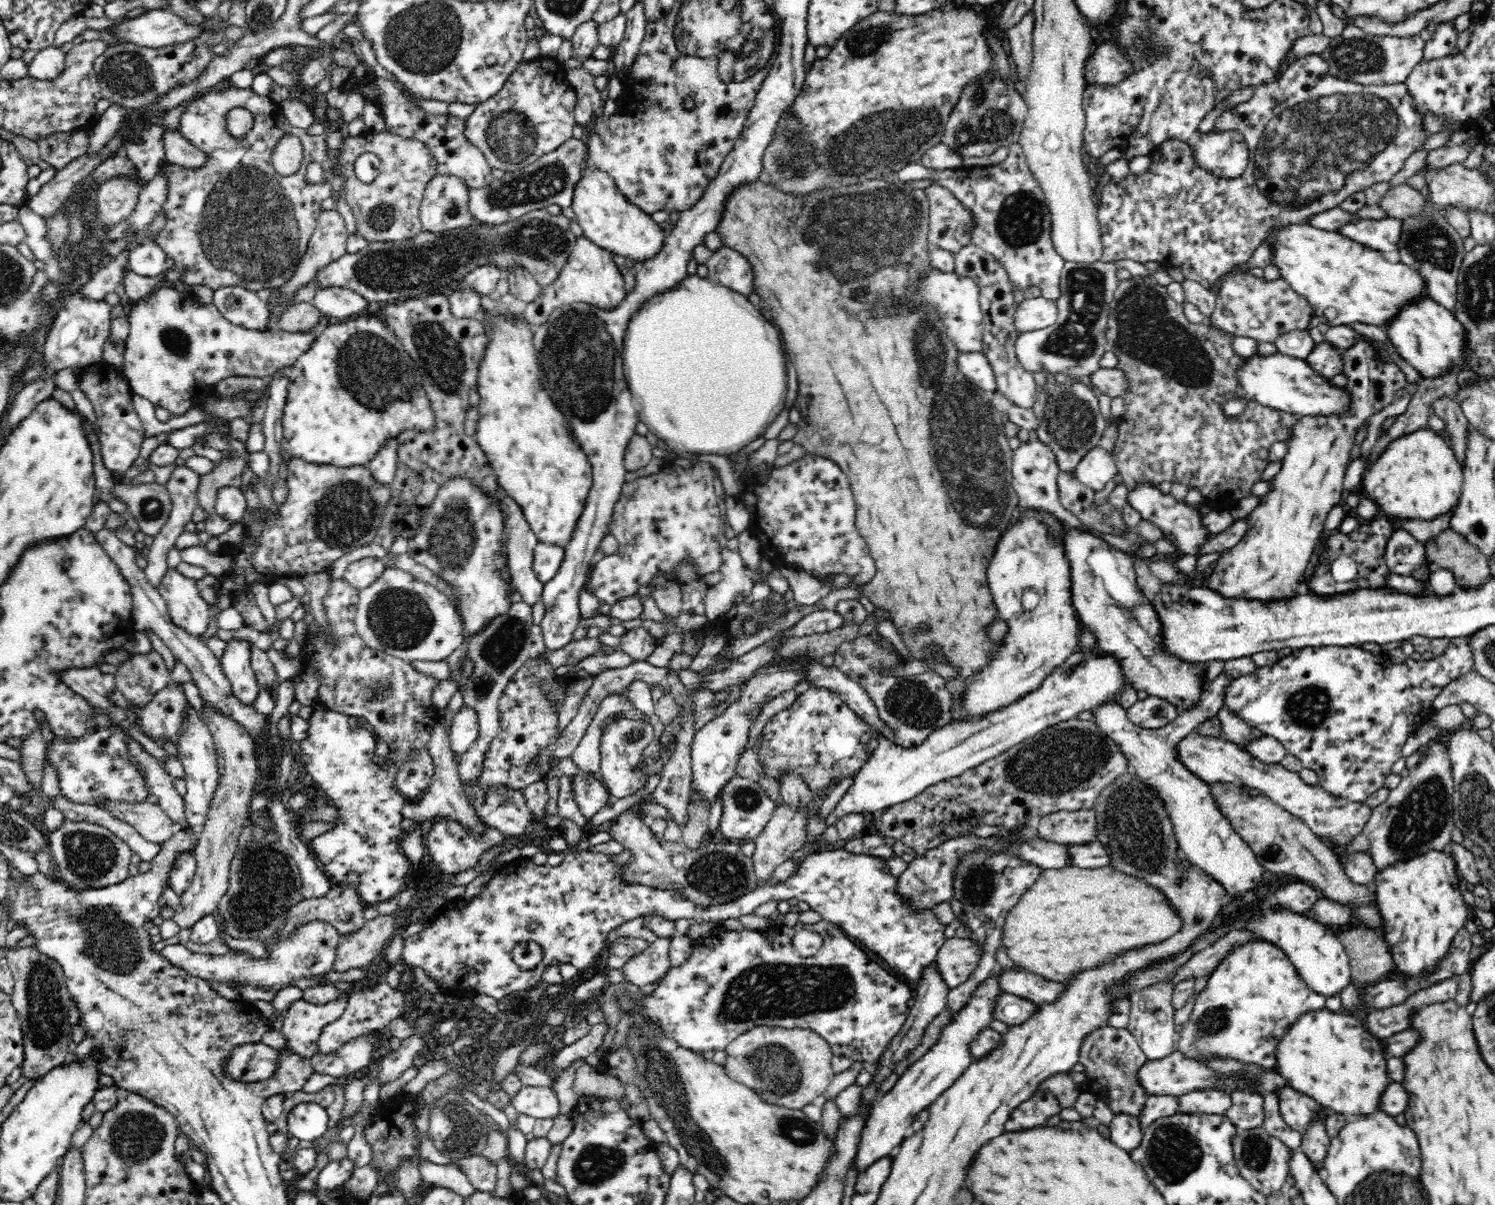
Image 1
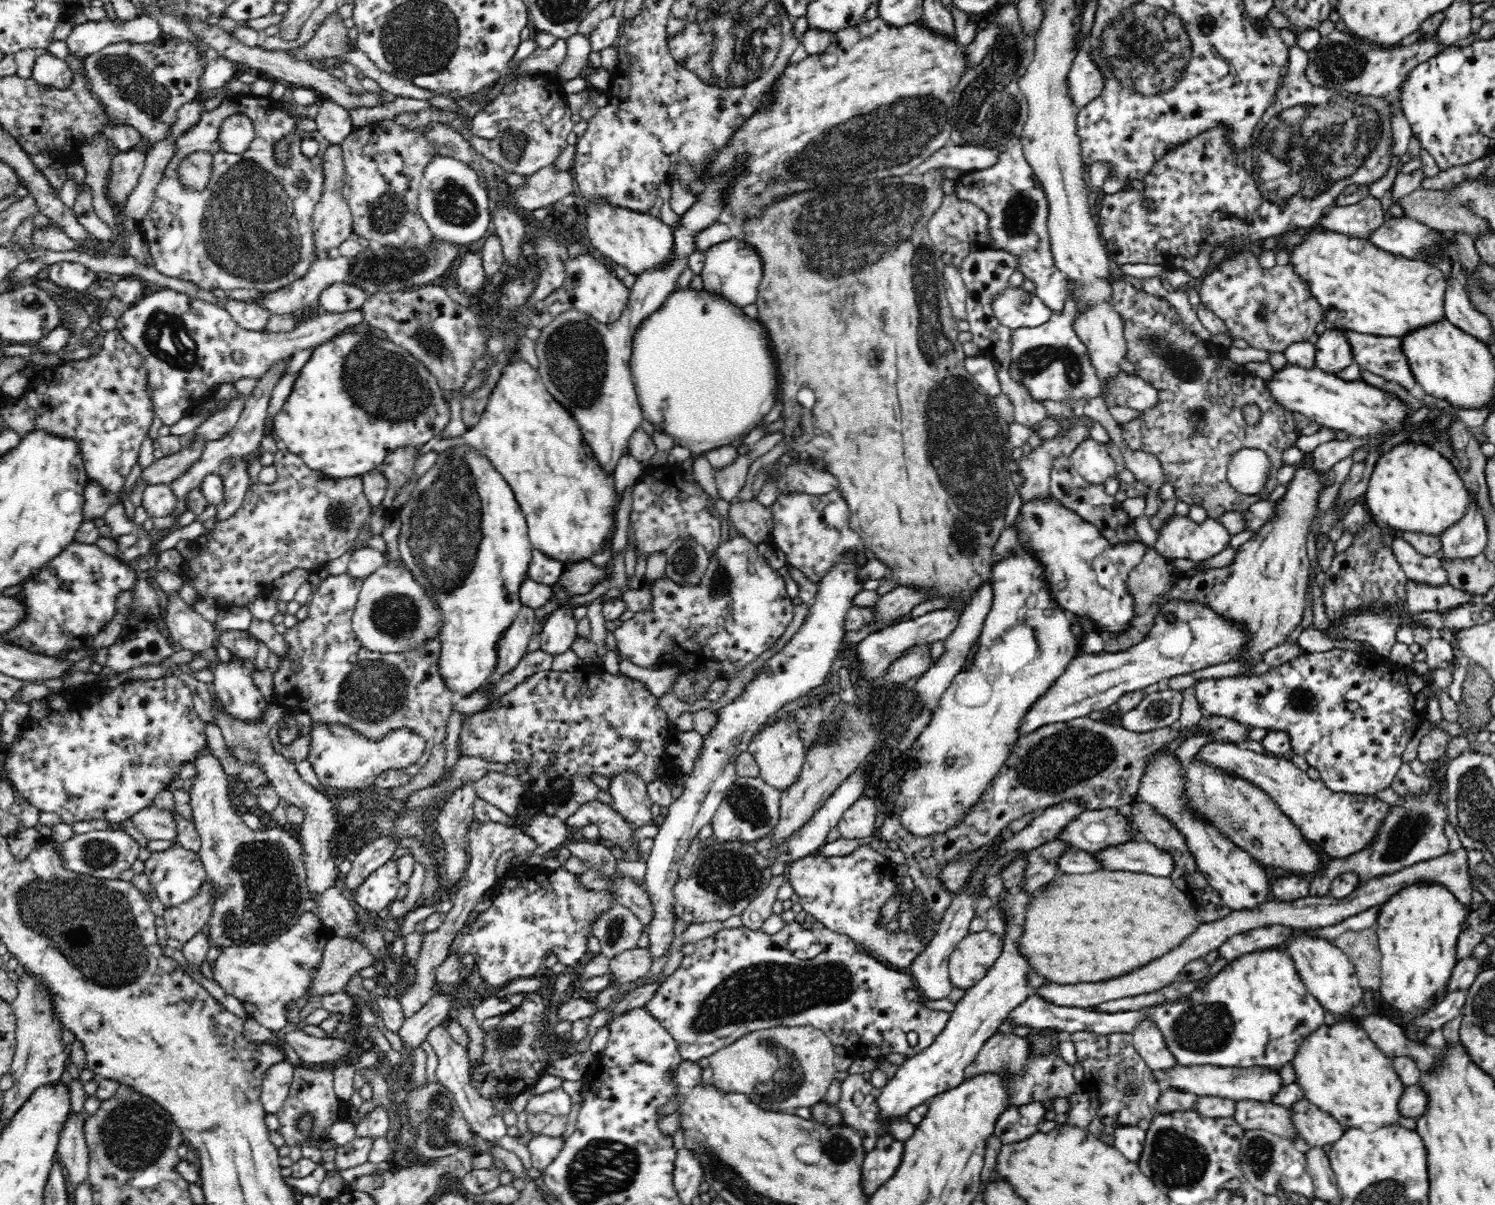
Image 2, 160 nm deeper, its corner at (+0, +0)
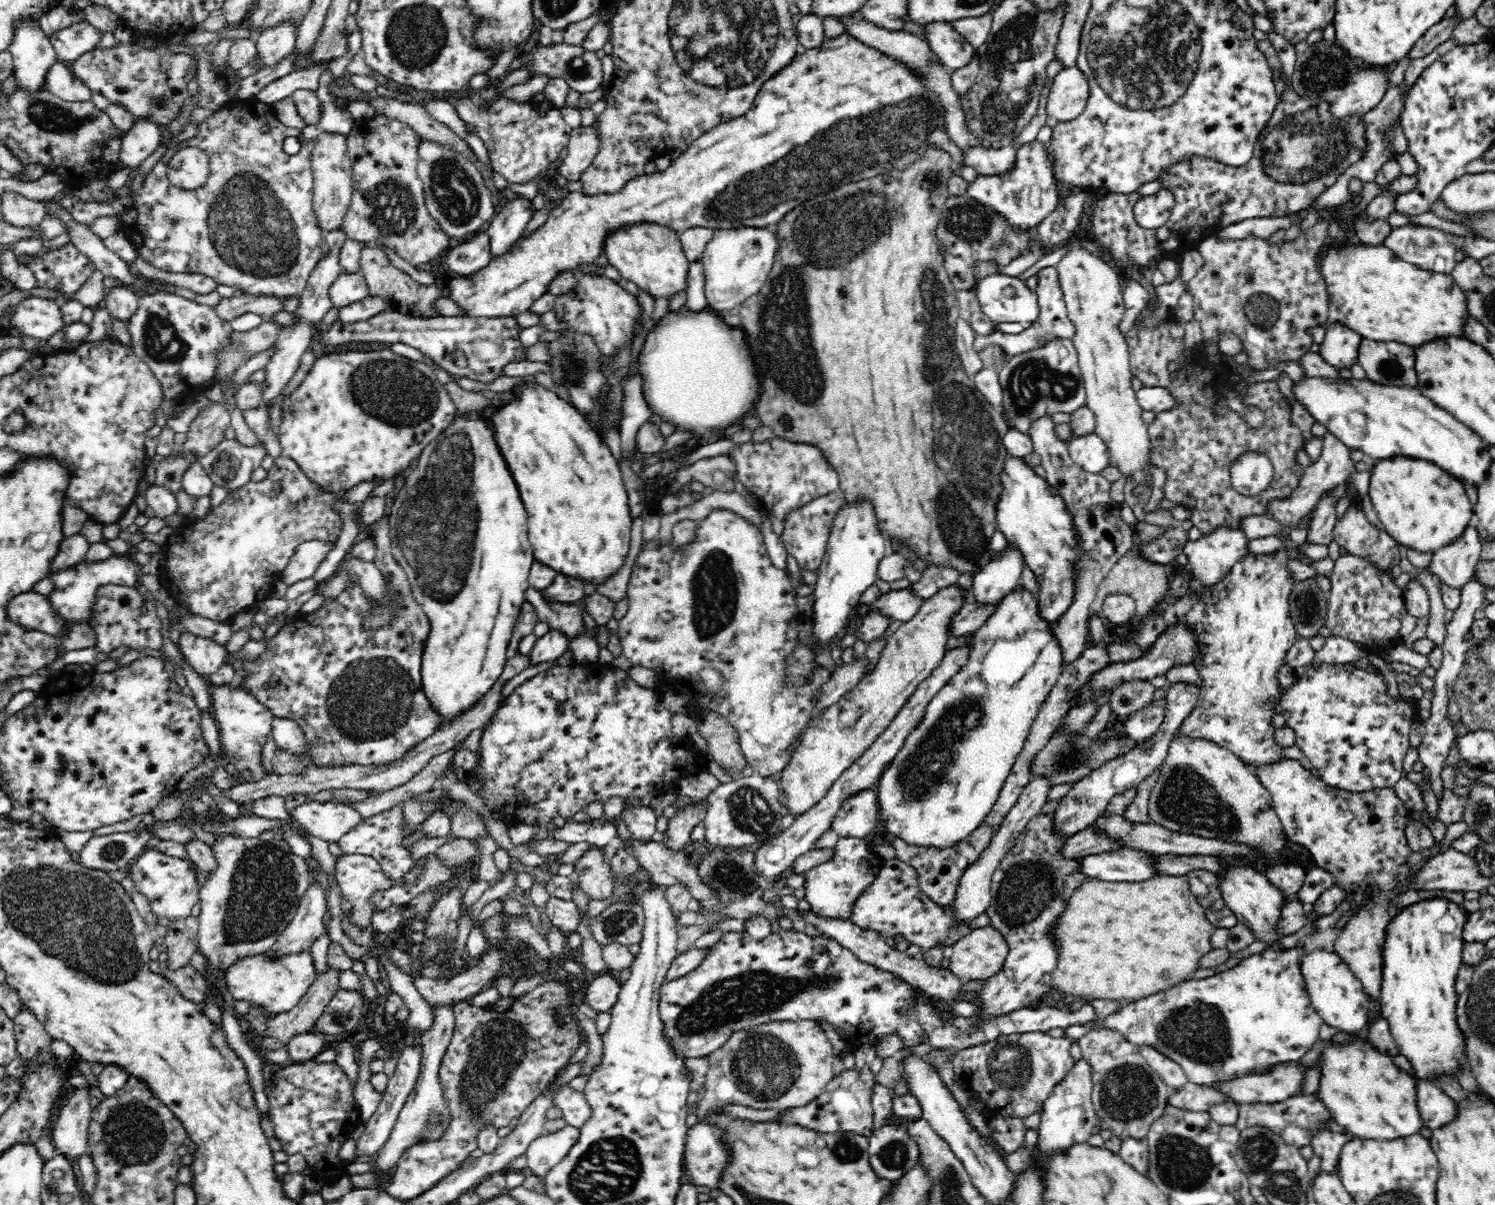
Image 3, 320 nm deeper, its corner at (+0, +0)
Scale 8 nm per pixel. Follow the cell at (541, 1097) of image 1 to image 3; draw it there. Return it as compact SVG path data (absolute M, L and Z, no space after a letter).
M562 1085L551 1096L553 1106L561 1110L563 1119L574 1128L578 1128L589 1117L589 1106L585 1103L582 1092L572 1090L568 1085Z

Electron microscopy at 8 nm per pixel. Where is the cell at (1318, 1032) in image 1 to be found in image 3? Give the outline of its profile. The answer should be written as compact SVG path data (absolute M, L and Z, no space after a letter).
M1366 1038L1328 1042L1322 1048L1316 1065L1319 1066L1320 1078L1315 1095L1325 1106L1329 1116L1350 1133L1362 1138L1393 1139L1418 1133L1424 1128L1415 1103L1416 1078L1400 1070L1391 1056L1380 1052Z

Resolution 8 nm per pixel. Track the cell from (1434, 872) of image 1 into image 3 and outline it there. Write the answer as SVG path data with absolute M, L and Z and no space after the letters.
M1428 898L1416 904L1401 908L1398 914L1388 922L1382 950L1382 970L1379 1001L1382 1017L1387 1018L1392 1037L1400 1047L1400 1054L1408 1058L1412 1064L1416 1079L1437 1078L1446 1073L1460 1070L1460 1064L1465 1064L1463 1054L1464 1037L1458 1027L1456 1003L1459 996L1455 986L1459 969L1462 965L1462 954L1465 942L1462 932L1469 914L1462 905L1448 898Z

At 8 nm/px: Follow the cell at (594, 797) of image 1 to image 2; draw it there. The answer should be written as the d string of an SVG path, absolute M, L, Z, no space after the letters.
M598 798L580 805L565 823L569 827L597 824L602 843L620 846L626 860L633 862L642 859L638 850L638 841L634 842L632 839L634 831L628 827L629 822L610 804Z

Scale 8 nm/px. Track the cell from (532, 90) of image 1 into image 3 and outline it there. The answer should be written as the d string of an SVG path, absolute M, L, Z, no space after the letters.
M502 95L501 97L495 98L494 102L487 108L479 106L474 100L452 100L451 102L456 105L458 116L464 122L468 122L468 124L474 126L472 134L484 143L489 156L489 164L508 183L533 182L533 179L537 175L540 175L552 162L558 159L562 149L567 146L570 132L573 129L562 118L560 108L549 107L548 110L542 110L530 98L522 101L522 99Z

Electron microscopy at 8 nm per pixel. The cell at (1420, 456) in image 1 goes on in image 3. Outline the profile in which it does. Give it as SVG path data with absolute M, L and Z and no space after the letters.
M1394 456L1394 458L1378 460L1372 468L1369 495L1382 526L1405 550L1416 548L1421 552L1434 552L1438 548L1454 542L1464 527L1473 522L1475 515L1475 505L1470 502L1462 482L1430 459Z

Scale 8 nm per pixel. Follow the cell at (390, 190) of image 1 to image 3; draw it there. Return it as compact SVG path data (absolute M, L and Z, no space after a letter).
M375 114L366 126L355 127L345 136L352 177L351 210L344 218L348 238L366 244L392 248L398 256L417 267L438 258L450 246L450 238L440 230L425 206L423 184L417 175L420 134L398 120Z

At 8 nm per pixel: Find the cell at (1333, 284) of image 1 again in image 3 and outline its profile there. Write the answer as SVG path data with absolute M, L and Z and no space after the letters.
M1353 239L1342 243L1328 241L1326 244L1327 248L1322 248L1324 254L1320 254L1317 266L1328 295L1326 322L1329 325L1342 324L1364 338L1373 341L1396 341L1412 348L1424 341L1446 335L1464 337L1462 323L1468 313L1467 304L1451 273L1424 270L1401 259L1384 244L1373 245Z

